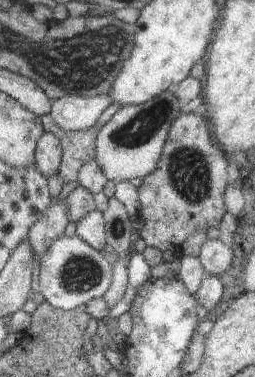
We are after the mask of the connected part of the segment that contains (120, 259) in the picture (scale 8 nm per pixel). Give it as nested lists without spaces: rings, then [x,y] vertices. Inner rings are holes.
[[[115,197],[110,198],[109,210],[104,212],[107,227],[107,243],[113,249],[114,281],[104,296],[107,304],[113,308],[125,298],[129,286],[129,262],[131,243],[135,237],[131,228],[131,216],[127,208]]]

